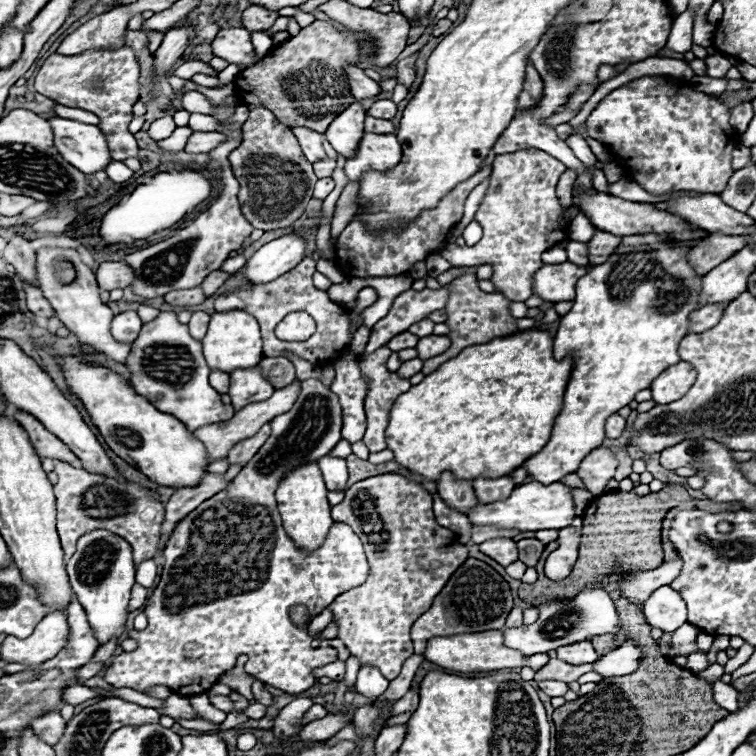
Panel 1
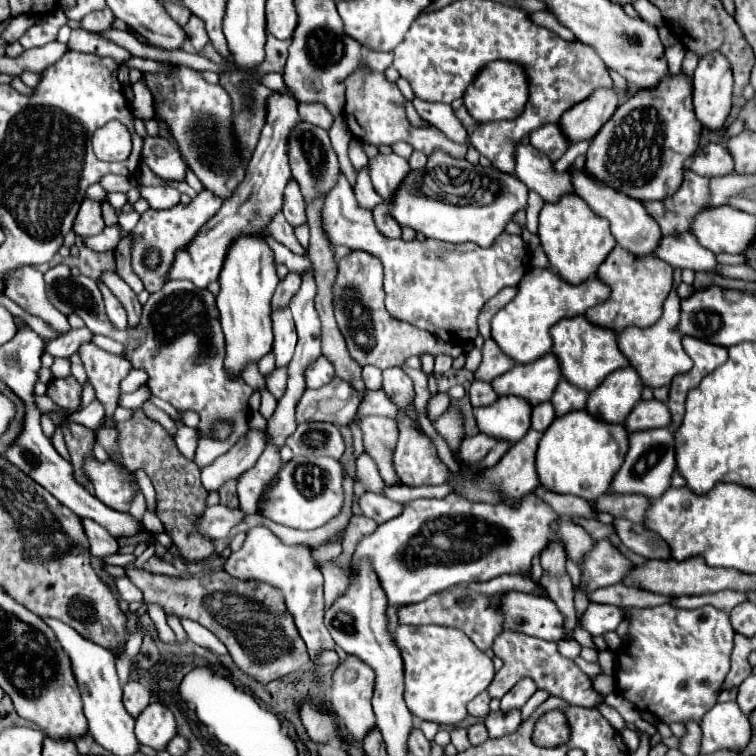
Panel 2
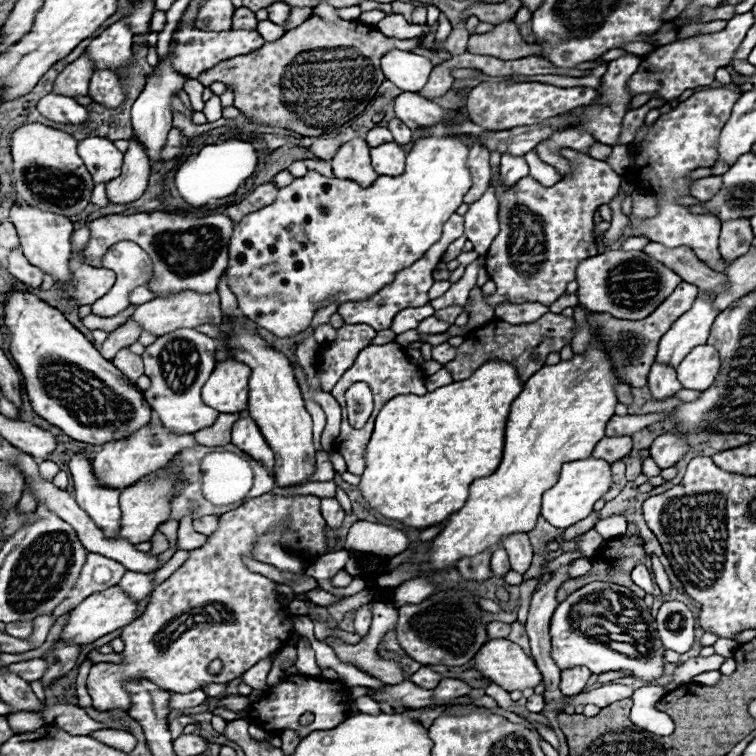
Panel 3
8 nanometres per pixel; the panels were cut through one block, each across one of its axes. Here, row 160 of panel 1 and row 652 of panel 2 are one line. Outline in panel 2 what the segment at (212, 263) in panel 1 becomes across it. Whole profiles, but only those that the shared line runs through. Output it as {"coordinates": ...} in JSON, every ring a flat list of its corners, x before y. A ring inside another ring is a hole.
{"coordinates":[[180,620,180,624,192,642,196,642,216,654,228,654,226,646,212,632,208,632,204,626,198,626,194,620]]}

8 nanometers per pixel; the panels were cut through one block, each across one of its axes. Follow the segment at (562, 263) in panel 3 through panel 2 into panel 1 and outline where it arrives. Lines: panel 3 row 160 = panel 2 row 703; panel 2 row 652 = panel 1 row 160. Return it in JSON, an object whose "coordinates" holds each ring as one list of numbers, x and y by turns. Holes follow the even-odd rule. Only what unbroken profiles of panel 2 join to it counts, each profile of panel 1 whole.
{"coordinates":[[522,150,506,156,498,156,494,160,494,170,490,176,490,188,476,212,476,220,484,228,484,236,476,246,458,246,455,243,448,243,442,251,442,256,452,264,452,266,480,266,480,264,490,264,494,268,492,282,496,286,496,292,502,292,506,298,512,302,524,302,526,298,532,296,532,284,534,284,534,274,538,268,542,268,542,254,562,240,568,240,570,232,570,222,564,220,566,208,560,204,556,196,556,186,560,176,566,172,566,166,556,160,554,156,542,152,542,150]]}

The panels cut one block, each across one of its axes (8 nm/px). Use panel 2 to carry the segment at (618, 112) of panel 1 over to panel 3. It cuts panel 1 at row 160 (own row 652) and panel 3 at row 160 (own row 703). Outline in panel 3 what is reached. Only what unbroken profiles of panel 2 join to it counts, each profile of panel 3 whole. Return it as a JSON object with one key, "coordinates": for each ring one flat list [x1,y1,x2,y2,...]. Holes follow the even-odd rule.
{"coordinates":[[732,84,720,86,720,88,704,88,700,92,694,92,688,100,680,102,674,110,668,114,662,114,652,126,642,124,636,130,634,140,630,146,630,158,632,168,628,168,628,178,642,190,652,192,658,200,658,214,652,218,632,218,632,234,644,236,654,242,662,242,668,248,674,246,690,246,696,256,706,262,716,272,724,270,722,256,718,252,718,232,720,232,720,220,716,216,706,214,692,214,692,206,678,204,678,198,690,196,690,186,694,180,688,178,688,174,696,168,714,166,718,160,718,136,726,120,730,118,732,106,740,98,740,90]]}

